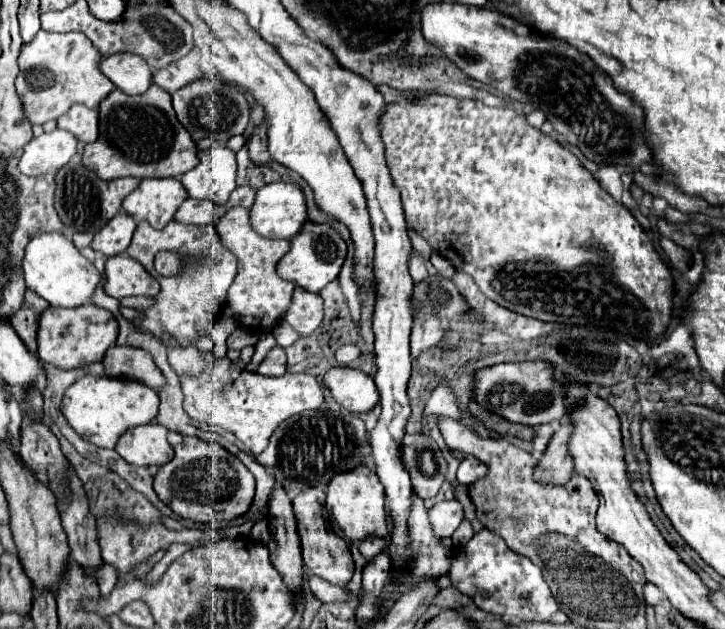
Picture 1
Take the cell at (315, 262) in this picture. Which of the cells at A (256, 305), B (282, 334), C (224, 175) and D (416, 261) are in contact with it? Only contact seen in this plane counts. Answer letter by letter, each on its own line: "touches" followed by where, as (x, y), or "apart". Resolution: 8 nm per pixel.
A: touches (279, 261)
B: apart
C: apart
D: apart

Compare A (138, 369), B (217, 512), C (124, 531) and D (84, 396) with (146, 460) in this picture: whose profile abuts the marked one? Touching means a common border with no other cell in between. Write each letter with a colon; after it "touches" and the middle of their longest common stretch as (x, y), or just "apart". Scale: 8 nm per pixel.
A: apart
B: touches (170, 460)
C: apart
D: touches (130, 428)

